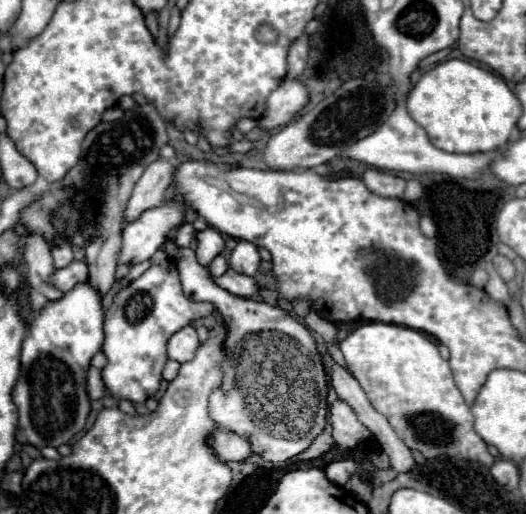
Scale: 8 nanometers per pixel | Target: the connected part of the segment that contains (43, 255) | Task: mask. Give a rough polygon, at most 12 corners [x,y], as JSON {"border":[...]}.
{"border":[[37,232],[21,236],[25,278],[47,300],[63,292],[49,286],[55,272],[49,246]]}

